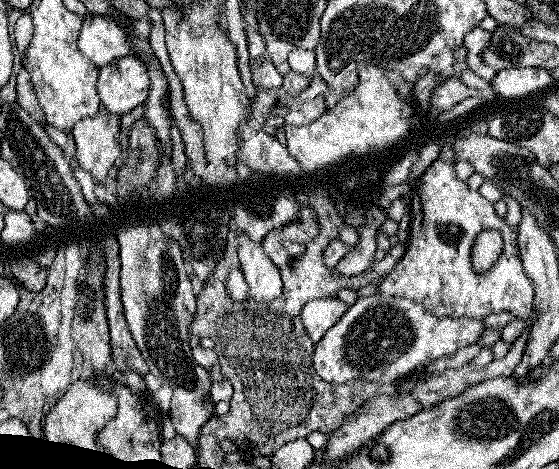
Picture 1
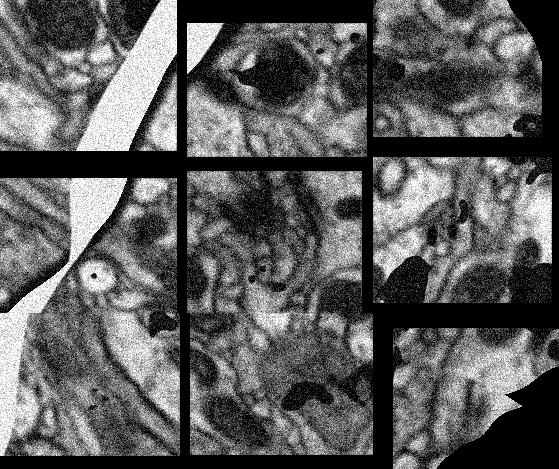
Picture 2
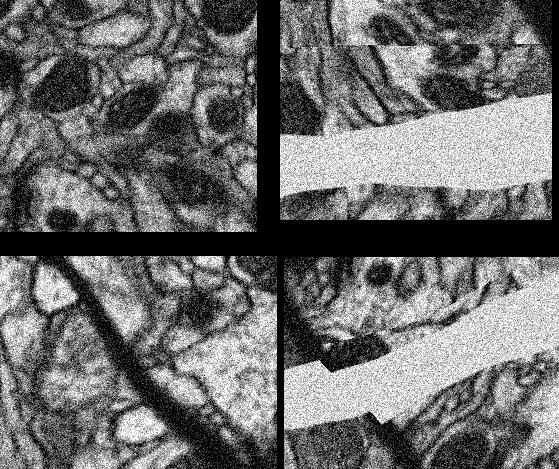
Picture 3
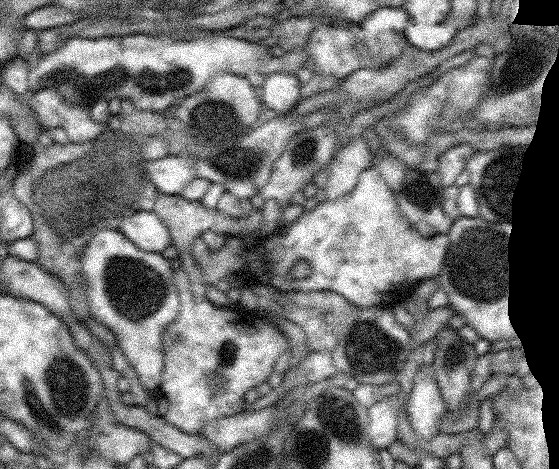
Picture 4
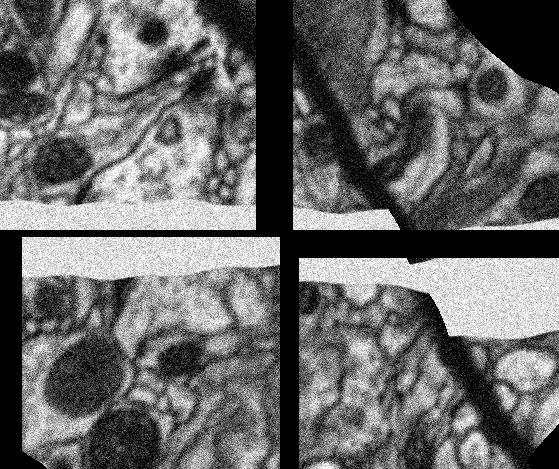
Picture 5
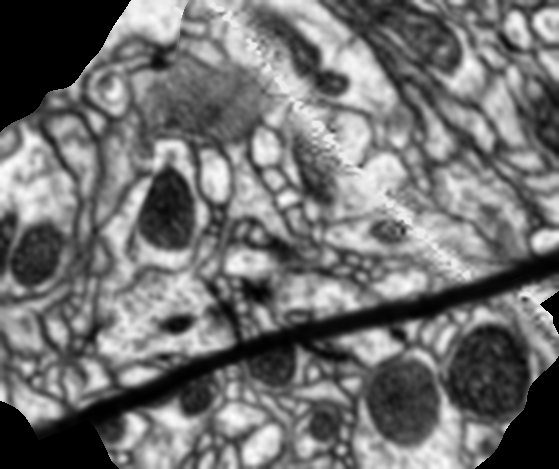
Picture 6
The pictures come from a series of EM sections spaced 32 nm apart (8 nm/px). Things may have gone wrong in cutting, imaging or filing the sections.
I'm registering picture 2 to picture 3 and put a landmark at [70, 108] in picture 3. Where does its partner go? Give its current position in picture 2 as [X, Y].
[301, 97]

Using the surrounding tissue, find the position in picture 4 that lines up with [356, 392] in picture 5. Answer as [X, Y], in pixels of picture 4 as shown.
[342, 62]

